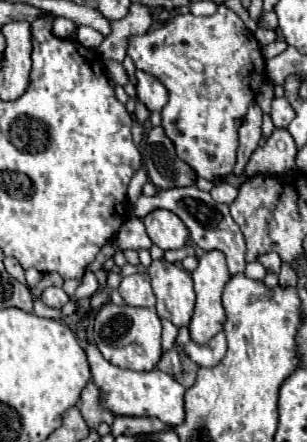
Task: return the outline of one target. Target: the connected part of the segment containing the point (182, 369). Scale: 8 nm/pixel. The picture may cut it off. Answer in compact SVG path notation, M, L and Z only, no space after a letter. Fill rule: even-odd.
M173 345L169 351L163 353L159 365L157 365L161 371L169 373L175 381L179 381L185 389L189 389L193 383L195 383L195 377L197 377L197 365L187 357L185 349L179 347L179 345Z

